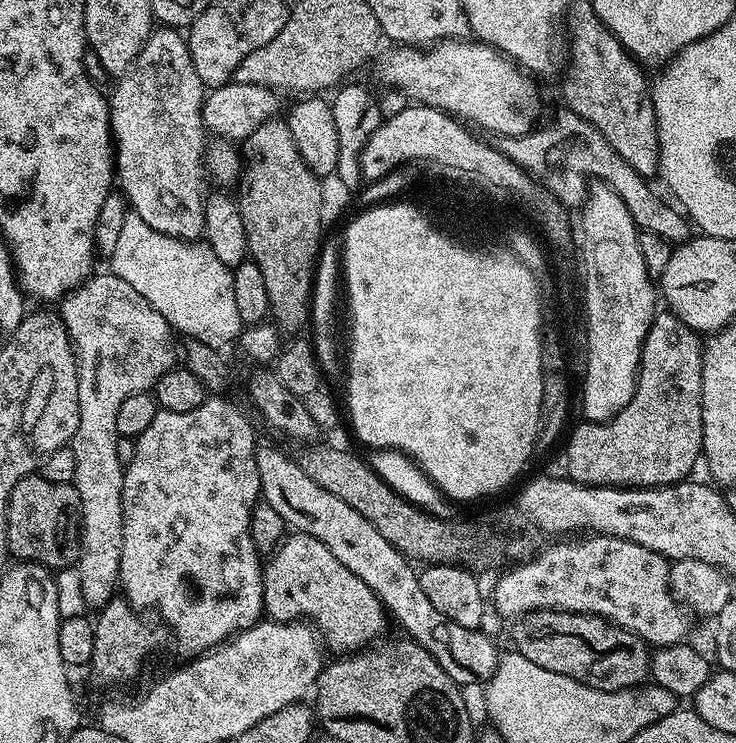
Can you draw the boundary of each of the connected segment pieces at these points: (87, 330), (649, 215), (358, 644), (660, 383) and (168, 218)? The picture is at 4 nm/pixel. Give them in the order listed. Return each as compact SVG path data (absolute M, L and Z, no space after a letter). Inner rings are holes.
M108 270L101 276L89 276L79 288L59 301L58 315L72 340L78 378L78 430L70 446L74 450L72 483L80 499L80 596L93 610L99 610L117 593L122 558L122 478L126 465L118 462L118 442L122 438L118 434L118 406L122 406L130 394L152 392L156 380L177 367L178 340L166 318L162 318L134 286L122 282L122 278Z
M560 110L560 113L545 128L540 127L533 127L532 131L525 136L505 136L499 141L498 147L523 172L527 172L547 195L559 200L569 209L579 209L586 195L584 176L592 176L588 178L612 185L612 189L619 194L622 202L626 202L626 210L630 210L640 232L658 234L674 246L689 239L689 221L671 203L668 205L658 193L652 192L651 186L648 185L651 183L645 177L639 176L616 153L614 146L610 146L610 142L602 138L602 134L593 124L578 118L578 114Z
M293 531L285 535L276 551L267 557L264 570L264 612L273 620L281 622L311 622L322 637L327 651L332 654L351 654L367 648L385 635L390 617L384 611L380 599L358 578L358 574L350 574L318 538L308 536L304 532Z
M657 311L640 351L640 371L630 402L612 420L580 422L572 433L567 433L567 475L580 484L596 484L599 488L661 488L687 481L704 447L700 405L703 357L704 344L696 331L672 311Z
M157 27L148 35L148 40L142 46L132 67L123 76L119 77L115 84L116 89L113 90L112 96L110 92L110 127L114 137L114 176L118 181L119 191L128 201L129 209L138 218L142 218L142 222L146 222L146 226L158 230L158 234L189 242L199 241L204 234L204 201L206 199L206 187L204 188L206 168L202 163L206 156L206 143L204 144L206 129L203 124L203 104L206 89L202 78L198 78L198 70L194 70L194 62L190 58L187 39L175 28Z

